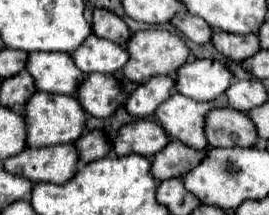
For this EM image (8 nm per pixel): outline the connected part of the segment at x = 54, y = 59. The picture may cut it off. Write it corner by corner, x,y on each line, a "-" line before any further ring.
32,52
28,54
26,70
32,74
36,90
50,94
74,94
84,78
70,54

